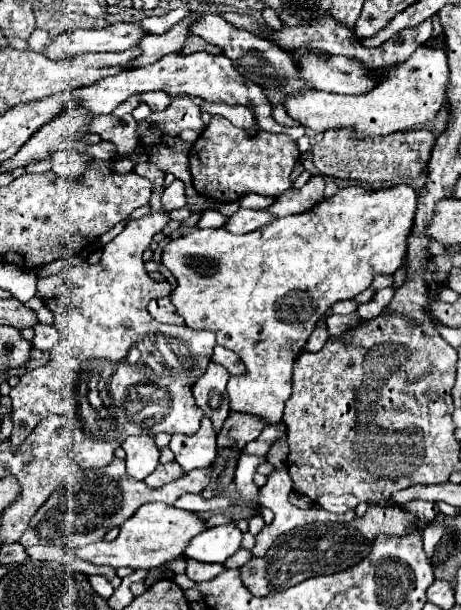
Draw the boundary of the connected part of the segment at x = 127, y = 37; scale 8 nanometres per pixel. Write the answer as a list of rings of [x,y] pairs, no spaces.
[[[114,23],[94,31],[68,31],[52,39],[46,57],[58,61],[82,53],[126,51],[130,47],[136,47],[144,35],[148,35],[148,31],[142,29],[138,23]]]

